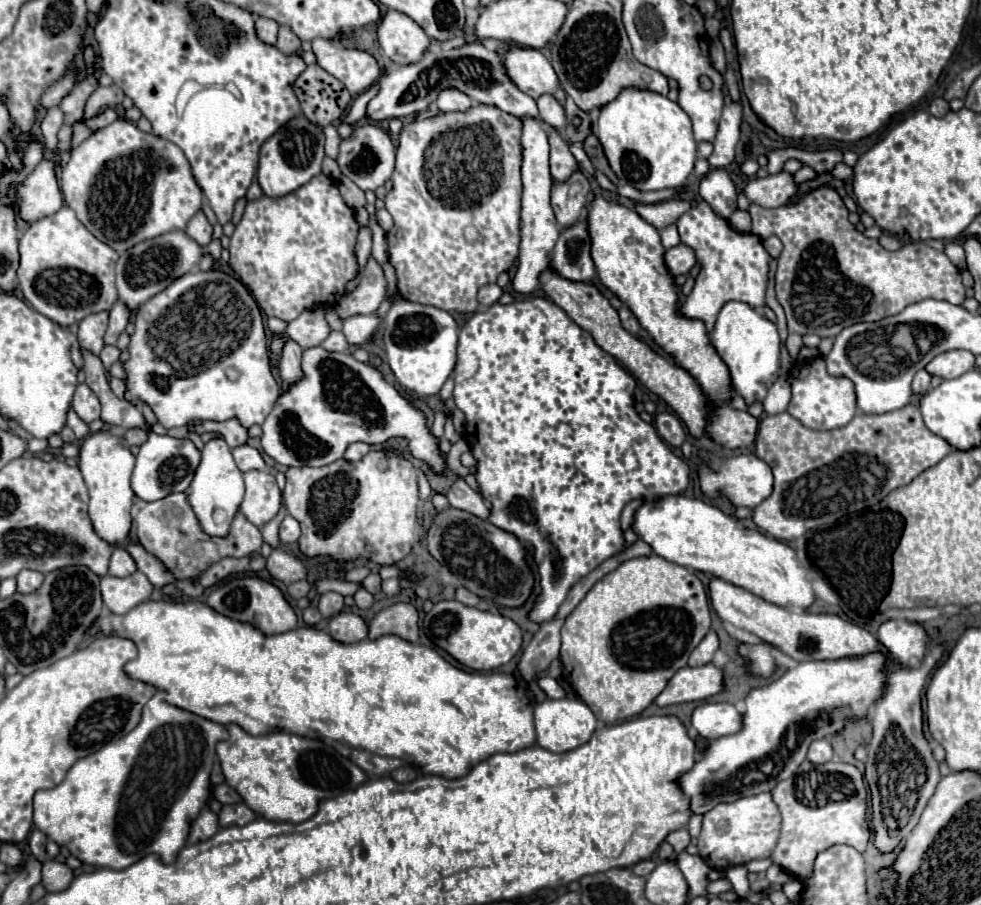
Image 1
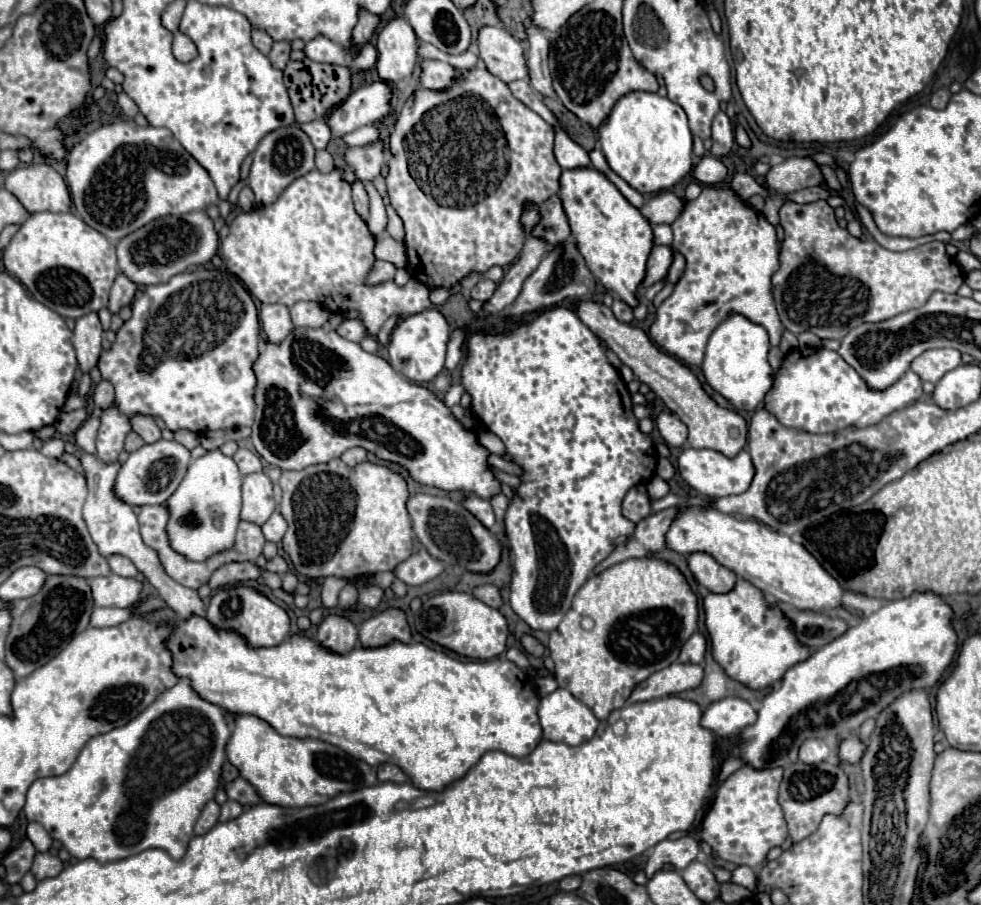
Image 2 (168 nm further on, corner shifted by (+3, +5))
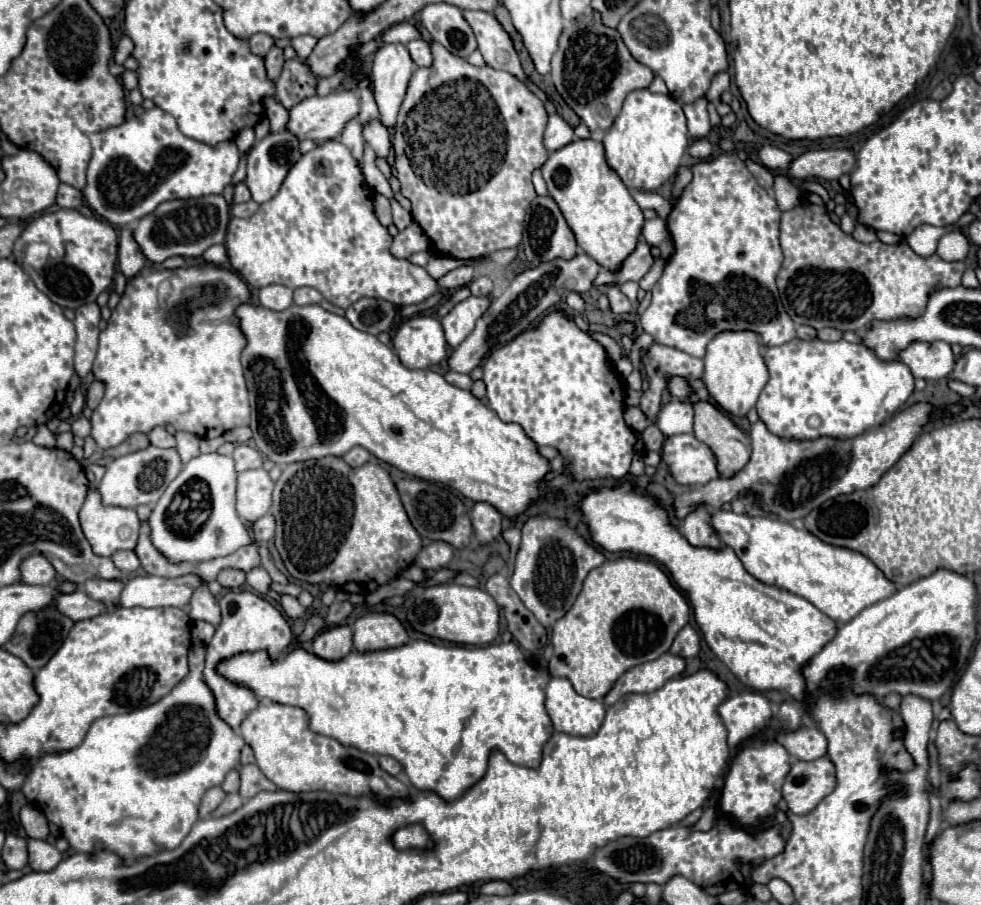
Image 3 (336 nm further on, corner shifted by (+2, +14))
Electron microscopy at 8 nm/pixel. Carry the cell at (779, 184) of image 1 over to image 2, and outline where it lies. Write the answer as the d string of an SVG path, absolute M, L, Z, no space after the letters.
M791 157L767 173L767 187L779 193L793 193L823 183L823 173L811 157Z

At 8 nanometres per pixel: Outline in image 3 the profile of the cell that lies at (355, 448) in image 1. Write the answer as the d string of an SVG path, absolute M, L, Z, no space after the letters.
M356 446L356 448L352 448L352 450L348 450L344 456L342 456L352 468L358 468L358 466L362 466L362 464L366 464L368 460L370 460L370 452L366 450L366 448L360 448L360 446Z

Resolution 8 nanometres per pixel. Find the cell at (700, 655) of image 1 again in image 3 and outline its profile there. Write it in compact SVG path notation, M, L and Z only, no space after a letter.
M684 626L680 634L676 636L672 648L672 654L678 654L682 658L694 658L700 652L700 636L692 626Z

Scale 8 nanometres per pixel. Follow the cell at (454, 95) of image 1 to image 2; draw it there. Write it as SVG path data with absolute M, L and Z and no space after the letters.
M421 59L421 85L427 89L447 89L451 85L451 77L455 77L455 69L449 63L435 59Z

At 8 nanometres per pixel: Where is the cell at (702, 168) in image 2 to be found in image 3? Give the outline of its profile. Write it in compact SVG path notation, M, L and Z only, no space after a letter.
M702 138L702 140L696 140L696 142L692 142L688 146L688 154L694 156L694 158L698 158L698 160L706 160L706 158L712 156L712 146L710 146L708 140Z

